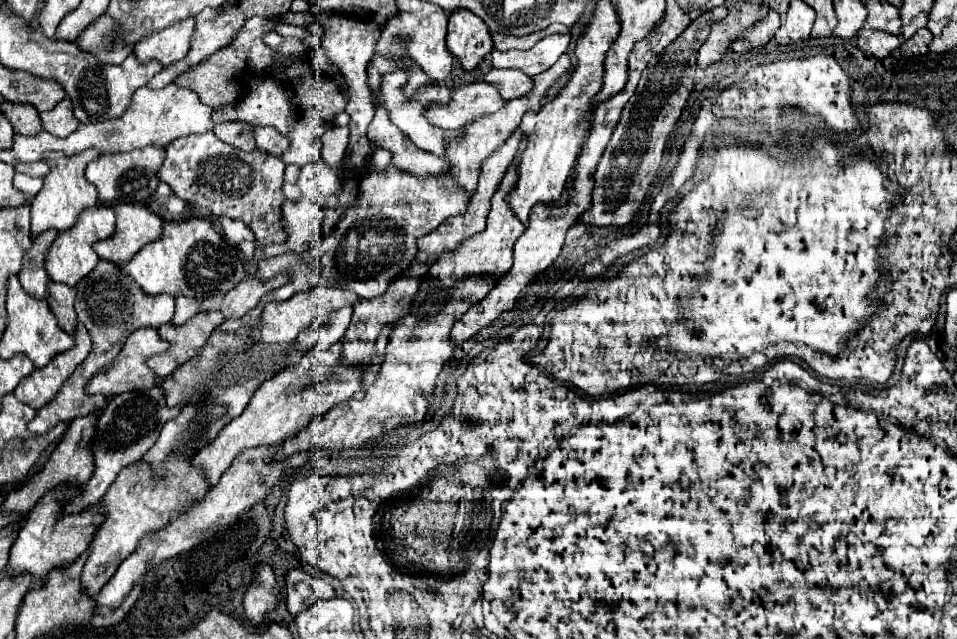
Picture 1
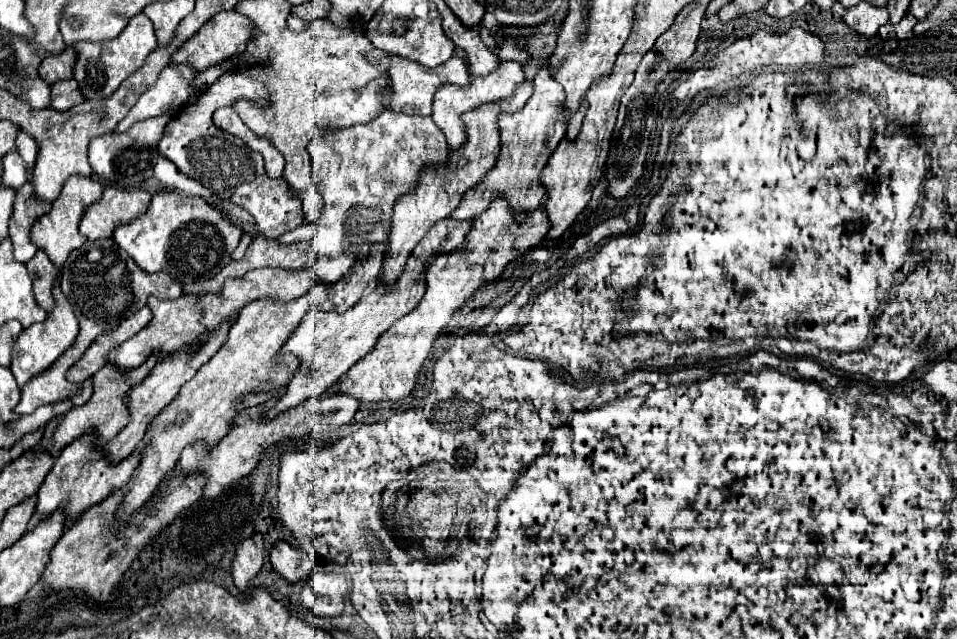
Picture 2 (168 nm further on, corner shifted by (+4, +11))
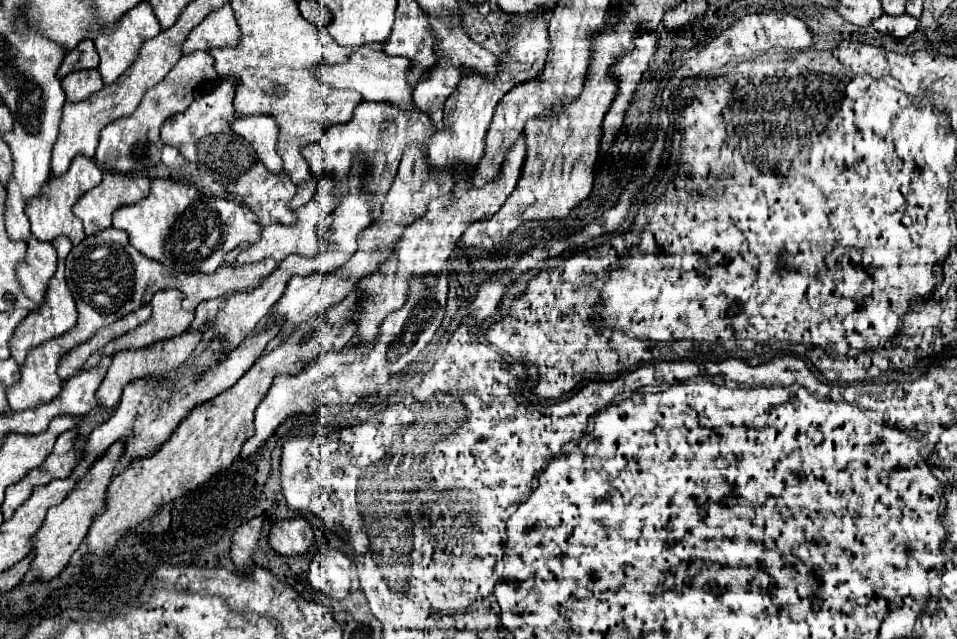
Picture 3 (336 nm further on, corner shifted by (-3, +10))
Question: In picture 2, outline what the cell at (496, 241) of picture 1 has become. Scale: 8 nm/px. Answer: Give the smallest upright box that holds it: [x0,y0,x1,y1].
[451,59,567,223]

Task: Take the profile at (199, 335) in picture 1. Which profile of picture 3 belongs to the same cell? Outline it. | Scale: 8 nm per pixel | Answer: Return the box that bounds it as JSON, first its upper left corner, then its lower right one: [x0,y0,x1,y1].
[84,290,194,370]

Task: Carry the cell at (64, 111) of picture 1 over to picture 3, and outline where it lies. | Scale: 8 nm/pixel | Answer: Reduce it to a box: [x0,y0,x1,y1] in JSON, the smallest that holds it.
[62,70,102,102]

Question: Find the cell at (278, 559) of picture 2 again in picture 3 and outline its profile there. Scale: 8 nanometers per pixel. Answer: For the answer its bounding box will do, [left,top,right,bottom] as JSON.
[268,518,314,556]

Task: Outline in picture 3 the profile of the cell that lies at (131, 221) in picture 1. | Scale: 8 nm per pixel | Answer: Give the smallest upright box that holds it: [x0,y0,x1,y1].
[74,174,150,236]

